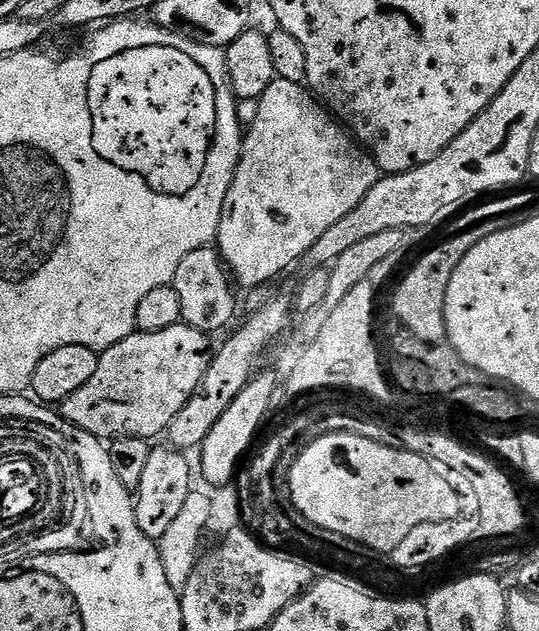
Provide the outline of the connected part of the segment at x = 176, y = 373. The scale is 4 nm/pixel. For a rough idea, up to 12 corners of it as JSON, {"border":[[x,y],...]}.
{"border":[[136,330],[60,404],[103,442],[153,441],[200,386],[207,333]]}

